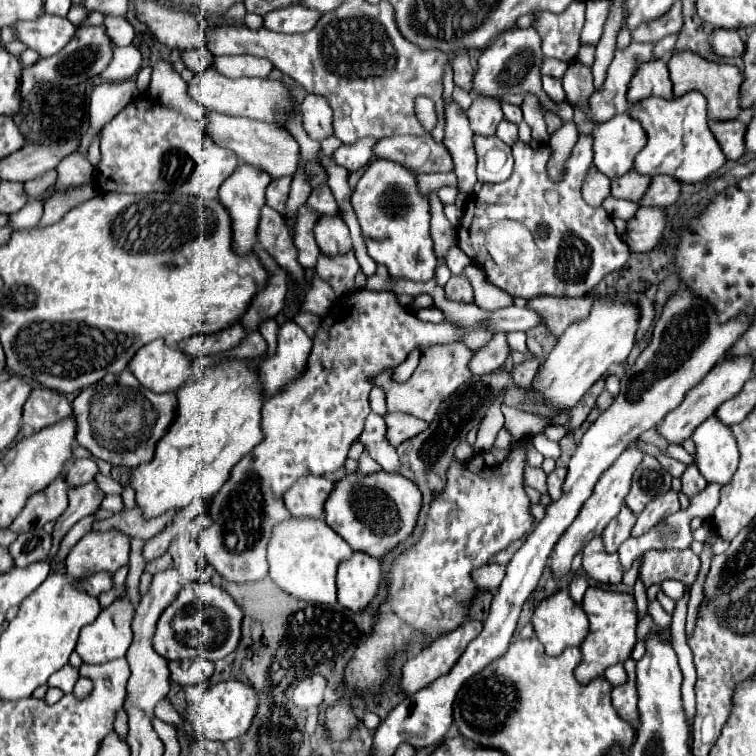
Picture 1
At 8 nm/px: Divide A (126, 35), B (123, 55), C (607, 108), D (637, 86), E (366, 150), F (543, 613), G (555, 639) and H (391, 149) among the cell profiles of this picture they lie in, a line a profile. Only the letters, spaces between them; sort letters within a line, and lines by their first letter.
A
B
C
D
E
F G
H

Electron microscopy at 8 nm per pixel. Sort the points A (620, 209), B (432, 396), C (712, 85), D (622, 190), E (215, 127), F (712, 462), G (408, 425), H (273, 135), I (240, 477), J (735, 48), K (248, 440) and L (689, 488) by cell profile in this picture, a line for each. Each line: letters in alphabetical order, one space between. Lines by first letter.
A
B
C
D
E H
F
G
I
J
K
L

